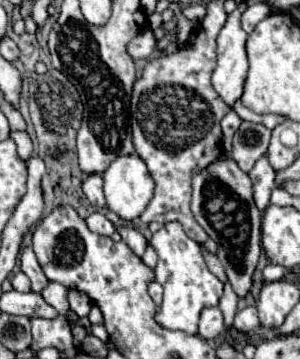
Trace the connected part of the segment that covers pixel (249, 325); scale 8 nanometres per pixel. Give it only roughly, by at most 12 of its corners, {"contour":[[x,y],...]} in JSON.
{"contour":[[245,307],[237,311],[233,327],[241,333],[259,327],[257,309]]}

